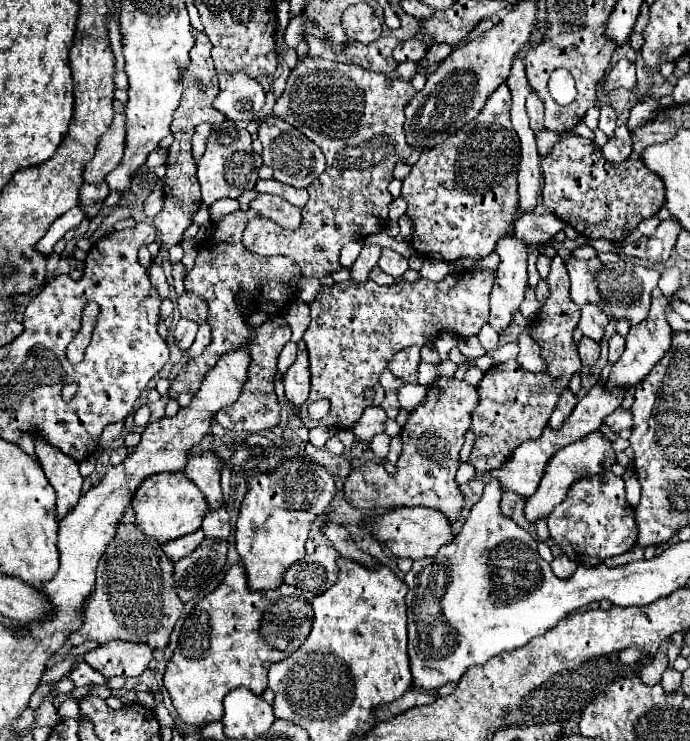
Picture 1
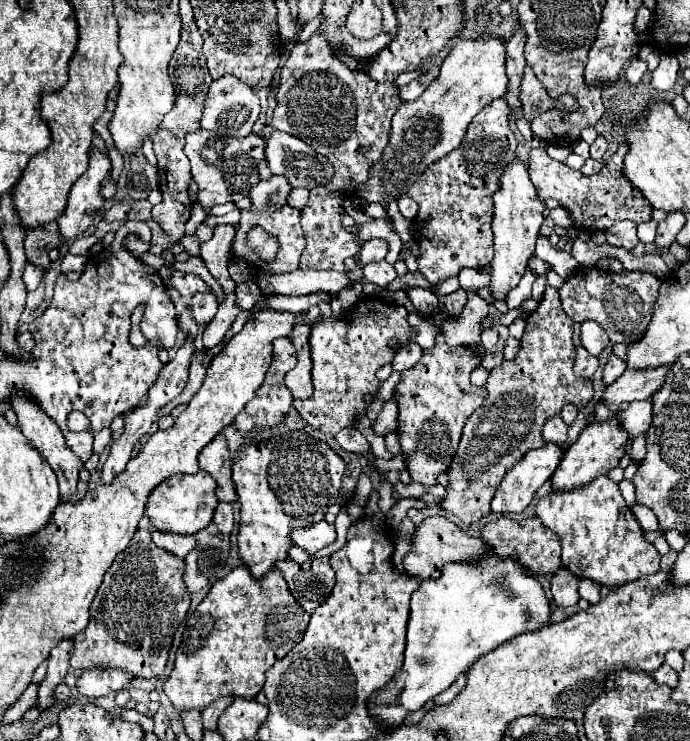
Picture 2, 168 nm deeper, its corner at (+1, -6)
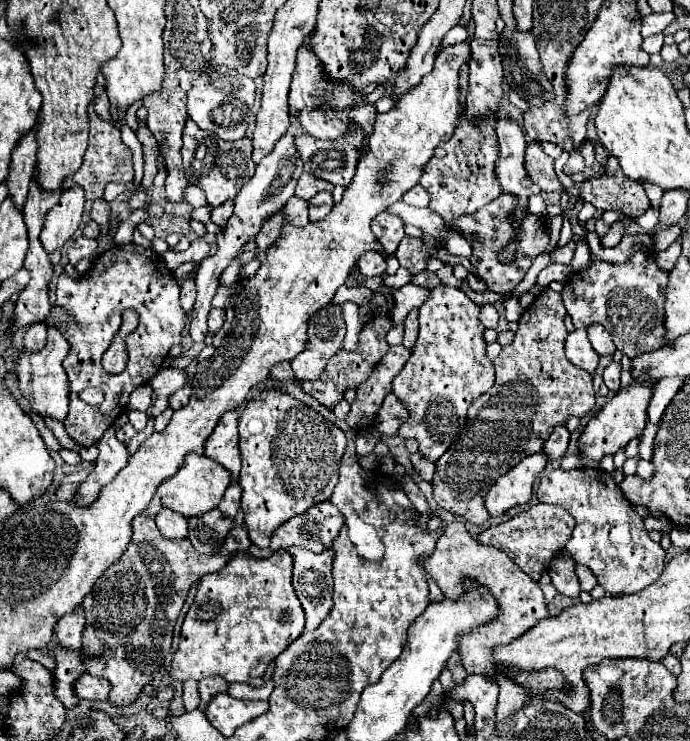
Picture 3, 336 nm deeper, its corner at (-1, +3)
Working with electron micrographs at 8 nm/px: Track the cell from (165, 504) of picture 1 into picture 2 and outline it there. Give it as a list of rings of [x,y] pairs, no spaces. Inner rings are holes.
[[[198,471],[194,475],[174,475],[172,483],[162,481],[146,501],[146,515],[154,529],[162,533],[176,533],[176,535],[196,535],[204,529],[214,515],[218,505],[214,495],[214,479],[206,471]]]

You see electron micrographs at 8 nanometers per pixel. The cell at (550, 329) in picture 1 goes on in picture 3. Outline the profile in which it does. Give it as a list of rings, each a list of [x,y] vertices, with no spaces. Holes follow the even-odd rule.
[[[546,288],[540,296],[536,296],[534,304],[520,316],[512,344],[504,346],[494,360],[496,368],[494,386],[470,404],[462,436],[436,462],[432,486],[434,500],[442,510],[458,514],[470,524],[478,526],[484,524],[488,520],[484,498],[490,486],[494,486],[494,482],[510,468],[514,468],[522,458],[540,452],[546,438],[552,434],[556,426],[566,426],[566,420],[570,416],[582,418],[594,408],[596,394],[592,388],[592,376],[586,370],[580,370],[574,364],[570,364],[568,358],[564,356],[564,340],[568,336],[564,316],[566,308],[562,304],[562,296],[558,292],[552,292],[550,288]]]

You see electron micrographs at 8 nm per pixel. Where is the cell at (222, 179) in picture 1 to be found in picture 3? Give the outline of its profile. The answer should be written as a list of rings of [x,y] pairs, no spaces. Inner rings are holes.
[[[190,118],[184,124],[182,130],[182,160],[184,160],[184,172],[190,184],[204,190],[206,200],[212,206],[220,206],[226,200],[234,200],[240,192],[240,188],[254,176],[254,162],[252,162],[252,146],[250,138],[240,138],[234,142],[224,142],[220,138],[214,138],[212,134],[206,134],[206,130],[200,130]]]

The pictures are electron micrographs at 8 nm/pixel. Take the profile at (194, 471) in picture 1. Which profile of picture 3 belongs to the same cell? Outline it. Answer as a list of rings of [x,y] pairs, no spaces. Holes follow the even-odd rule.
[[[228,410],[220,416],[220,422],[206,440],[206,456],[220,462],[232,474],[232,482],[238,482],[240,448],[238,448],[238,412]]]

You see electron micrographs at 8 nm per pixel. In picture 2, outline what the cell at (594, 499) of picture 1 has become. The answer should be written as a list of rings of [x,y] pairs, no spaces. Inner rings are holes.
[[[598,477],[588,487],[576,491],[556,495],[552,491],[538,501],[536,515],[560,537],[562,565],[580,579],[592,579],[600,585],[624,585],[626,581],[652,575],[660,569],[658,551],[646,543],[632,509],[626,507],[618,485],[608,477]]]

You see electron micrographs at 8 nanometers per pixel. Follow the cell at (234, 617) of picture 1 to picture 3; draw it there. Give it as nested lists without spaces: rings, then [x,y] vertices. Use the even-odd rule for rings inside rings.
[[[286,550],[270,558],[238,554],[228,564],[198,582],[194,604],[186,612],[182,638],[172,658],[174,680],[222,676],[228,682],[260,678],[266,666],[304,632],[302,606],[292,588],[292,556]]]

